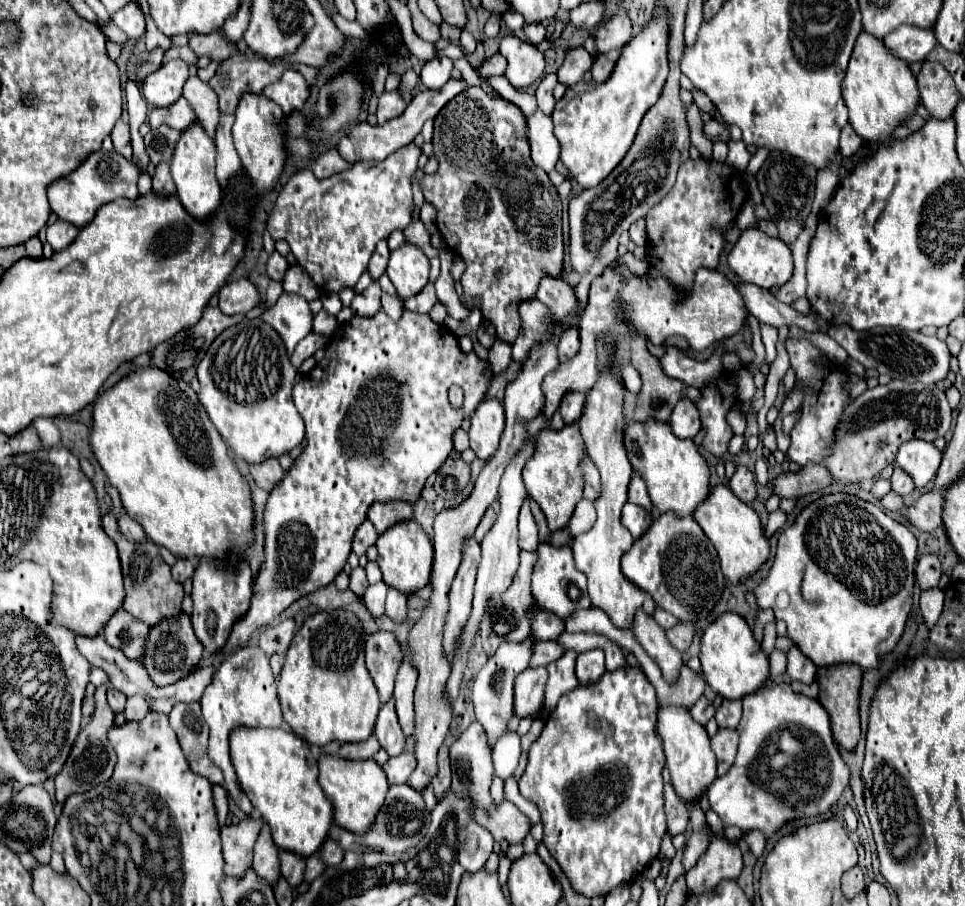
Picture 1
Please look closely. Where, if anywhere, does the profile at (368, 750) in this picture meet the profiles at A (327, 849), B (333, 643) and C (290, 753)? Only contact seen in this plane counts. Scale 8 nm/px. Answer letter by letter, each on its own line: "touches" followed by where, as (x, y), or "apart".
A: apart
B: touches (358, 741)
C: apart

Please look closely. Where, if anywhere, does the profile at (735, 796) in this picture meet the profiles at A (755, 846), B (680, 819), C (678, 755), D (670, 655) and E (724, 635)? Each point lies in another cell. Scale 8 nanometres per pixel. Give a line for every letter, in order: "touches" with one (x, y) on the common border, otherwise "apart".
A: touches (757, 830)
B: apart
C: touches (711, 785)
D: apart
E: touches (753, 691)

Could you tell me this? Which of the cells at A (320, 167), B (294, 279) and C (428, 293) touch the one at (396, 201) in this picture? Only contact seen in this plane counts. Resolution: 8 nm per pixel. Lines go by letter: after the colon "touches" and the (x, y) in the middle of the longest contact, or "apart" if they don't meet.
A: touches (326, 176)
B: touches (309, 276)
C: apart

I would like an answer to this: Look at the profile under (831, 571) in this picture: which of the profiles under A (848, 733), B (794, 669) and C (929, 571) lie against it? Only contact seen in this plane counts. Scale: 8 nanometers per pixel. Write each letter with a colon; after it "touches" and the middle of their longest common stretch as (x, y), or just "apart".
A: touches (843, 663)
B: touches (807, 656)
C: touches (914, 569)

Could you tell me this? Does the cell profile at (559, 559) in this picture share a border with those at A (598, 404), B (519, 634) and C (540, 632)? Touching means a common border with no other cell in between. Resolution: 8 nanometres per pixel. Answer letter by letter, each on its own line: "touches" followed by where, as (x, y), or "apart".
A: touches (583, 574)
B: touches (534, 599)
C: touches (551, 612)

